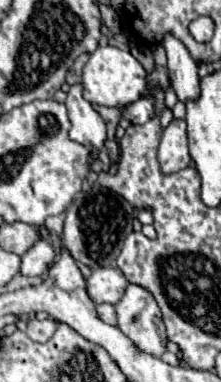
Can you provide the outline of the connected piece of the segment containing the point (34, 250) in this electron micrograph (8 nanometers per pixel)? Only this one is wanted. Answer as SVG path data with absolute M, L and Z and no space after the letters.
M38 240L24 256L22 256L22 266L20 272L24 276L42 276L50 270L54 262L54 248L46 240Z

